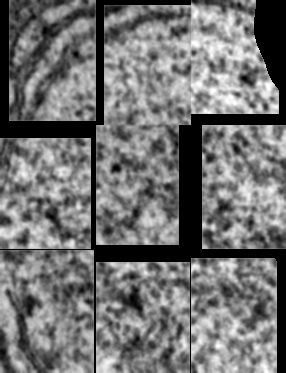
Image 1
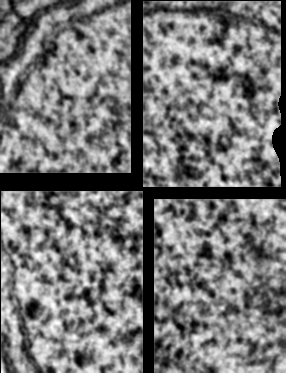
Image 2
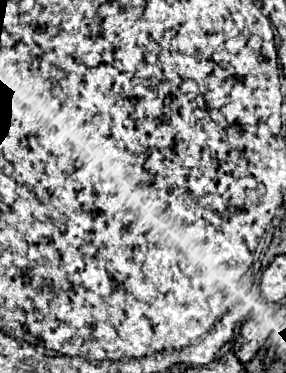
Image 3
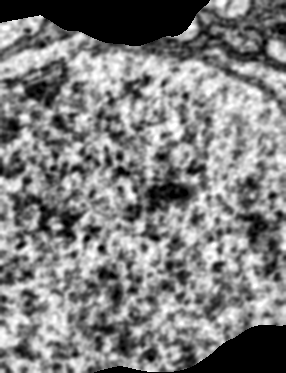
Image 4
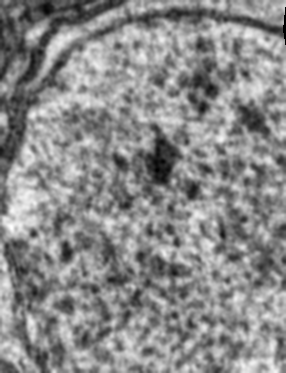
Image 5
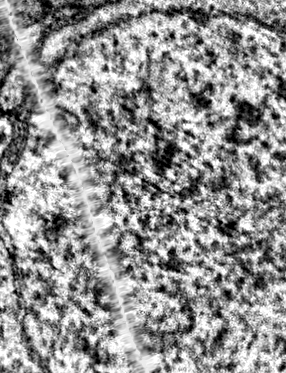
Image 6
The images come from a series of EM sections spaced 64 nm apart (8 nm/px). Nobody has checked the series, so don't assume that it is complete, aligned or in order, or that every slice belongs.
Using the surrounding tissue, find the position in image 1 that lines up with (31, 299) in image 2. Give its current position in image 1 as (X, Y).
(30, 296)

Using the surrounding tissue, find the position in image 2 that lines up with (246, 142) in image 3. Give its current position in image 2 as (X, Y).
(44, 247)

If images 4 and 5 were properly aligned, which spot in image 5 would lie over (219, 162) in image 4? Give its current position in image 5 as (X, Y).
(133, 107)

